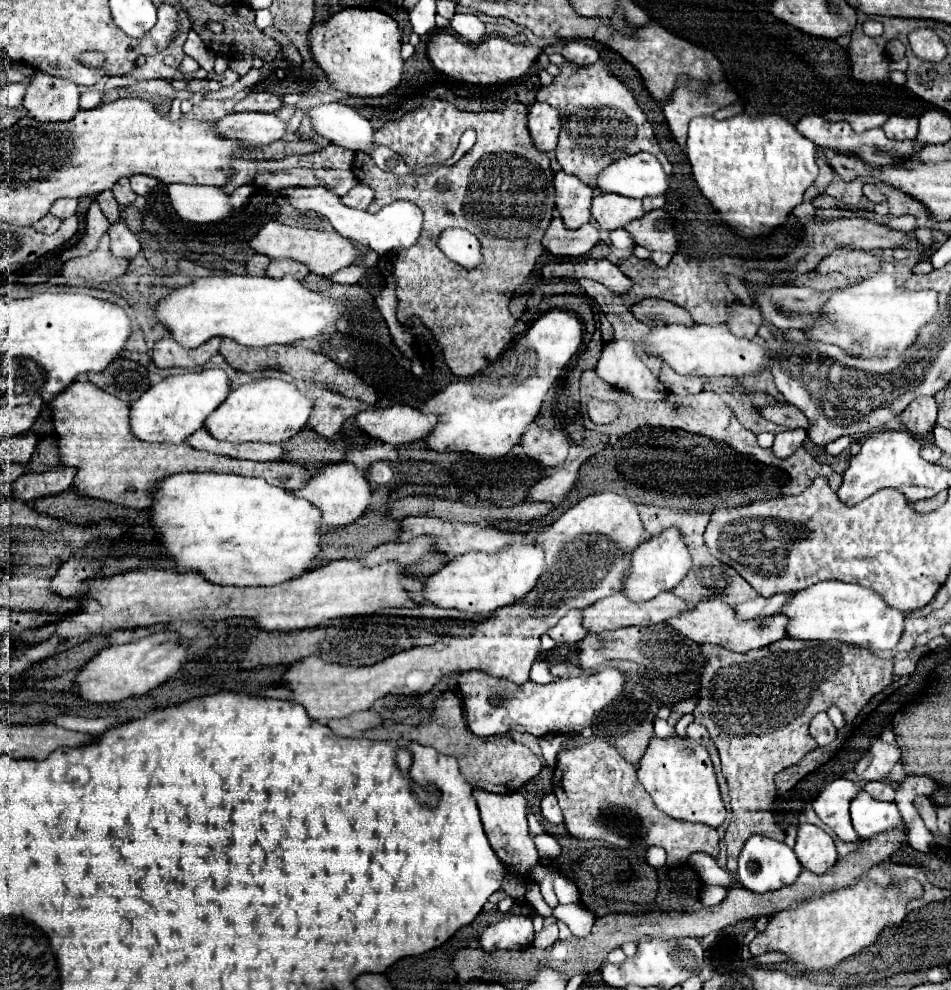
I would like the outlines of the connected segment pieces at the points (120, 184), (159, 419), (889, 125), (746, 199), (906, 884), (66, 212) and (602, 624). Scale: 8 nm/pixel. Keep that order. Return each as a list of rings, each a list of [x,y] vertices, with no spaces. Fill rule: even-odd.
[[[122,178],[122,180],[118,180],[118,182],[112,186],[112,192],[114,192],[114,198],[118,200],[118,204],[120,204],[120,206],[132,204],[132,202],[136,200],[136,194],[132,192],[128,178]]]
[[[204,368],[194,372],[184,370],[180,374],[168,376],[144,392],[136,404],[132,404],[132,432],[146,442],[184,442],[190,434],[204,426],[204,420],[226,400],[228,394],[230,380],[222,368]]]
[[[892,116],[884,124],[882,130],[892,140],[912,140],[918,134],[918,120],[916,118],[904,118],[904,116]]]
[[[738,114],[726,120],[716,120],[714,116],[696,116],[690,120],[688,142],[686,142],[688,160],[692,166],[694,180],[702,194],[712,202],[718,210],[720,218],[734,228],[742,236],[758,236],[768,234],[772,228],[786,222],[786,216],[794,206],[802,202],[806,188],[816,180],[816,156],[818,146],[802,136],[792,122],[788,122],[780,114]]]
[[[858,878],[856,884],[826,892],[818,898],[802,902],[796,908],[776,912],[770,916],[766,930],[750,942],[750,952],[764,954],[780,950],[792,958],[796,972],[822,970],[838,964],[840,960],[870,946],[886,926],[896,926],[906,916],[906,904],[924,894],[922,884],[914,878],[900,880],[898,884],[876,884],[870,878]]]
[[[60,198],[52,204],[50,208],[50,214],[58,216],[58,218],[68,218],[68,216],[74,216],[76,214],[76,208],[78,208],[78,200],[76,198]]]
[[[618,592],[618,594],[612,594],[608,598],[598,600],[592,606],[588,606],[584,610],[584,626],[590,632],[596,632],[596,634],[602,632],[602,630],[618,630],[618,628],[624,628],[624,626],[654,626],[654,624],[666,622],[672,616],[682,614],[686,608],[688,608],[686,600],[676,596],[674,592],[664,592],[664,594],[660,594],[660,596],[656,596],[648,602],[634,602],[628,596],[624,596],[622,592]]]

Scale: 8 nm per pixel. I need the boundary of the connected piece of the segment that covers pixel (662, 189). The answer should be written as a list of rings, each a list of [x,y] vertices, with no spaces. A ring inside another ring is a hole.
[[[638,152],[610,164],[600,174],[600,190],[616,192],[630,198],[662,196],[668,192],[670,176],[664,174],[662,164],[648,152]]]

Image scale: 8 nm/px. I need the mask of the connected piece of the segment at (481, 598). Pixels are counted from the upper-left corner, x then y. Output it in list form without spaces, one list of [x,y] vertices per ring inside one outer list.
[[[516,546],[496,554],[472,552],[456,556],[442,570],[428,576],[424,596],[428,598],[428,602],[440,608],[458,608],[488,616],[498,608],[512,606],[524,600],[536,588],[544,572],[546,562],[544,562],[544,550],[540,546]]]

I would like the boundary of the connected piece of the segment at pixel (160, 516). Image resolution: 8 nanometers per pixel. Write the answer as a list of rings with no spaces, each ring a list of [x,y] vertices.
[[[190,472],[176,474],[160,484],[156,504],[152,504],[154,530],[162,536],[166,554],[178,562],[178,568],[196,568],[210,576],[216,584],[236,586],[276,586],[298,578],[312,570],[322,550],[322,512],[314,504],[296,494],[268,484],[262,478],[218,474],[218,472]]]

